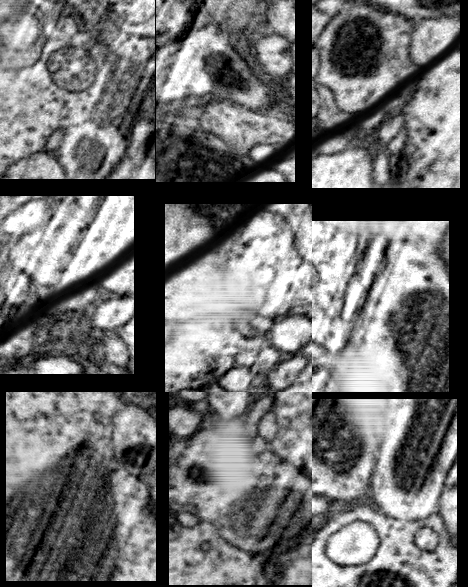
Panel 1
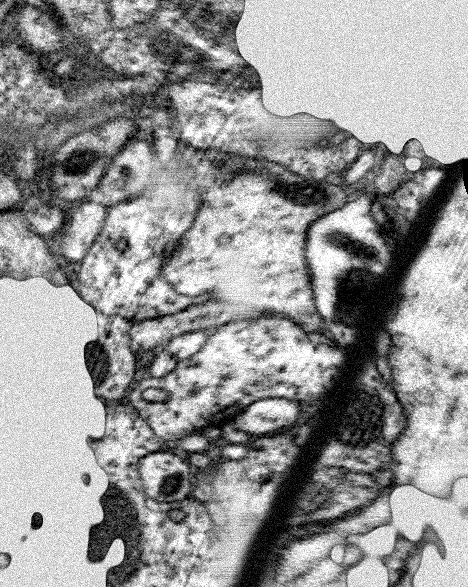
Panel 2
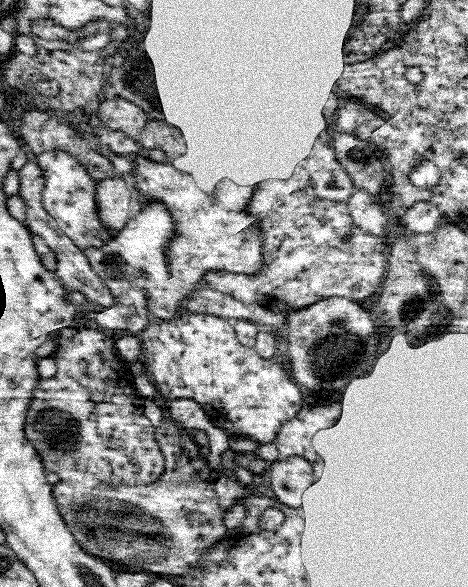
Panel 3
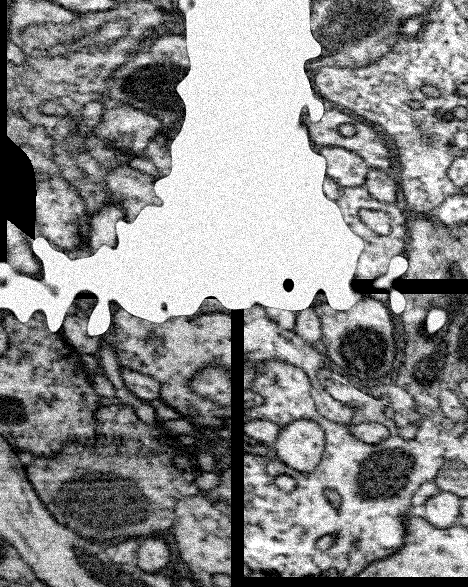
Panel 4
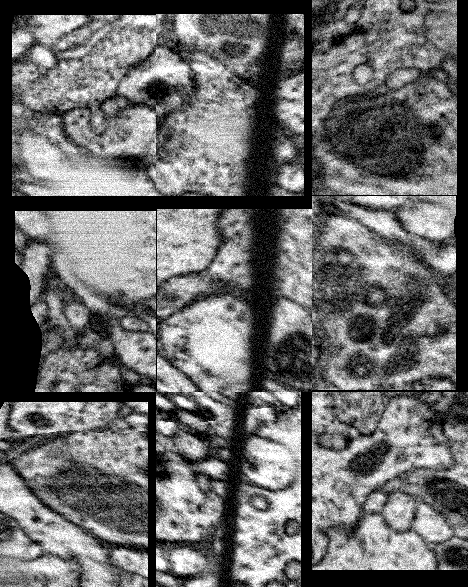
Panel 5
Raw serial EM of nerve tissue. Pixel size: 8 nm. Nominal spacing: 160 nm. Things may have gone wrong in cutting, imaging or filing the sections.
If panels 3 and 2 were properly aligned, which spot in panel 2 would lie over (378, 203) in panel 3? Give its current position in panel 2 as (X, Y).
(90, 199)

